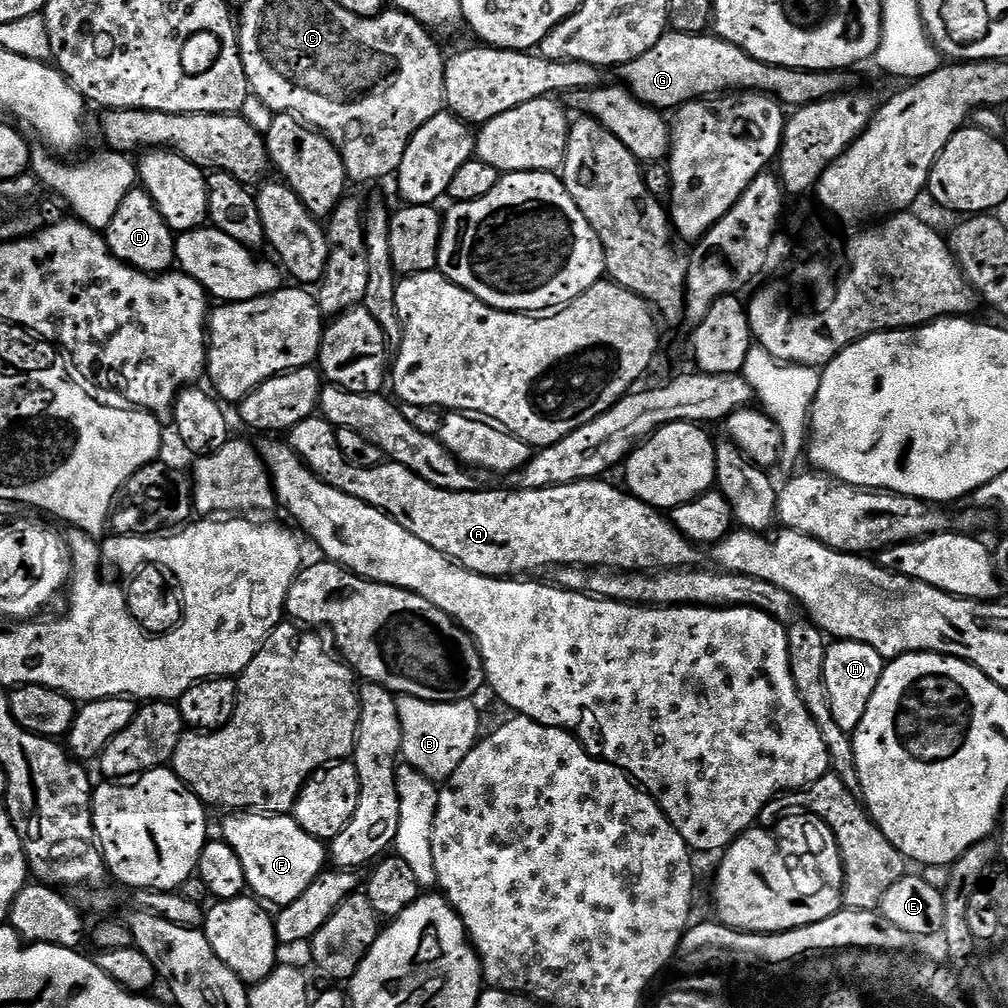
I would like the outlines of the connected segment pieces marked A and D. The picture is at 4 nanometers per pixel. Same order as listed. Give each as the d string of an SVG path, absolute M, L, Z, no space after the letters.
M315 415L306 418L306 422L298 422L298 426L294 426L292 431L287 433L286 442L302 457L305 466L307 466L315 476L322 478L330 486L334 486L338 490L342 490L346 494L350 494L354 498L366 502L370 506L382 510L390 518L394 518L398 522L398 526L406 526L406 530L410 530L410 534L414 534L414 538L422 538L422 542L426 542L426 546L434 546L434 550L438 550L443 556L448 557L448 559L452 560L455 564L460 564L471 572L477 572L480 576L524 578L529 574L536 574L532 572L542 571L543 568L555 570L561 566L611 568L618 572L659 572L662 568L687 568L701 563L701 549L693 544L691 540L686 539L686 537L672 525L671 519L669 519L663 511L651 508L649 504L643 504L636 496L625 491L623 487L620 487L620 489L615 488L612 484L607 484L607 479L576 480L573 484L567 484L566 486L521 488L519 490L511 490L512 492L487 492L487 490L478 492L451 492L450 490L442 490L438 486L430 486L430 482L422 482L422 478L418 478L418 474L406 470L406 466L402 466L401 464L385 462L378 465L376 468L359 468L350 462L346 462L342 450L338 450L336 430L337 428L333 426L331 422L321 418L319 415Z
M140 186L133 188L130 194L126 194L126 198L122 198L118 214L114 214L106 229L108 249L114 256L131 268L153 274L173 271L176 264L176 238L177 233L164 221L150 194Z

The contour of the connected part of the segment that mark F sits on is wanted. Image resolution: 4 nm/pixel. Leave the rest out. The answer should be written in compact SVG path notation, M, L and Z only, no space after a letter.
M237 812L225 817L222 839L242 861L251 895L265 905L283 906L296 901L329 863L330 852L325 841L306 834L295 815Z

